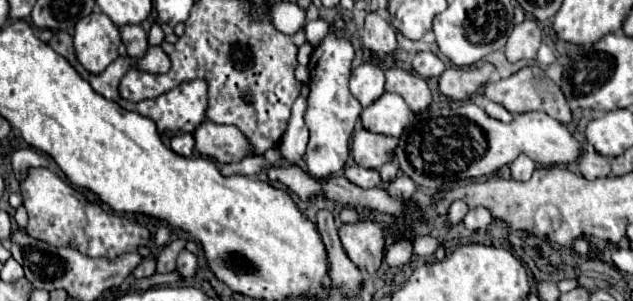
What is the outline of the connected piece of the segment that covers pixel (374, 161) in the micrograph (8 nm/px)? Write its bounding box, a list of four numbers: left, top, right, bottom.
[351,129,397,169]

